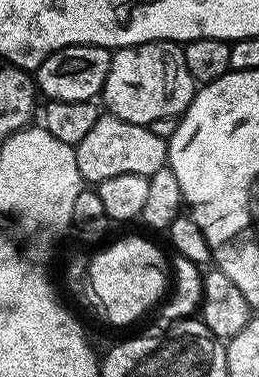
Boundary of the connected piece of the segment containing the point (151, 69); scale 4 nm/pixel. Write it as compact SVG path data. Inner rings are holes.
M146 41L144 45L128 45L112 52L101 101L105 109L107 104L110 116L149 126L155 119L182 115L196 92L197 83L189 75L189 67L185 67L182 48L173 41Z

